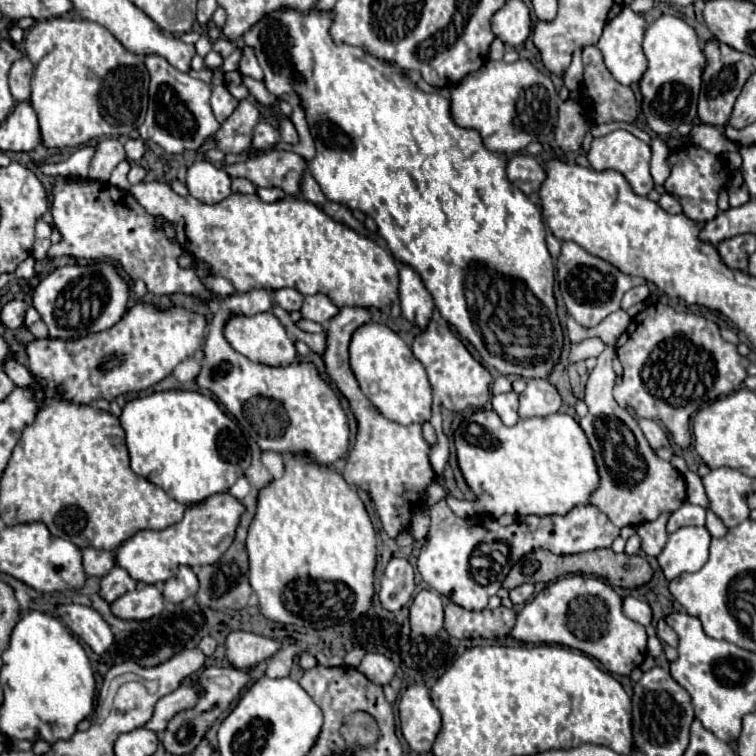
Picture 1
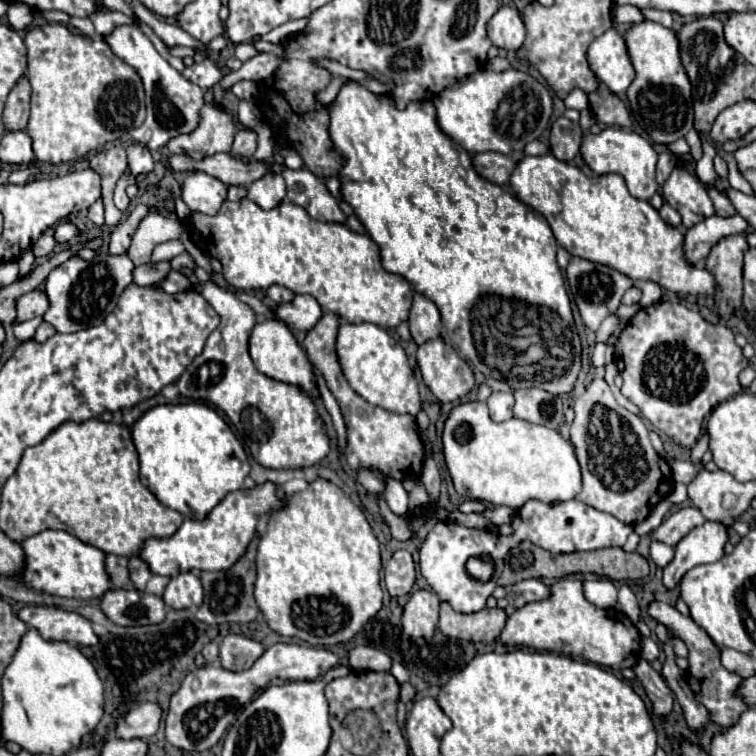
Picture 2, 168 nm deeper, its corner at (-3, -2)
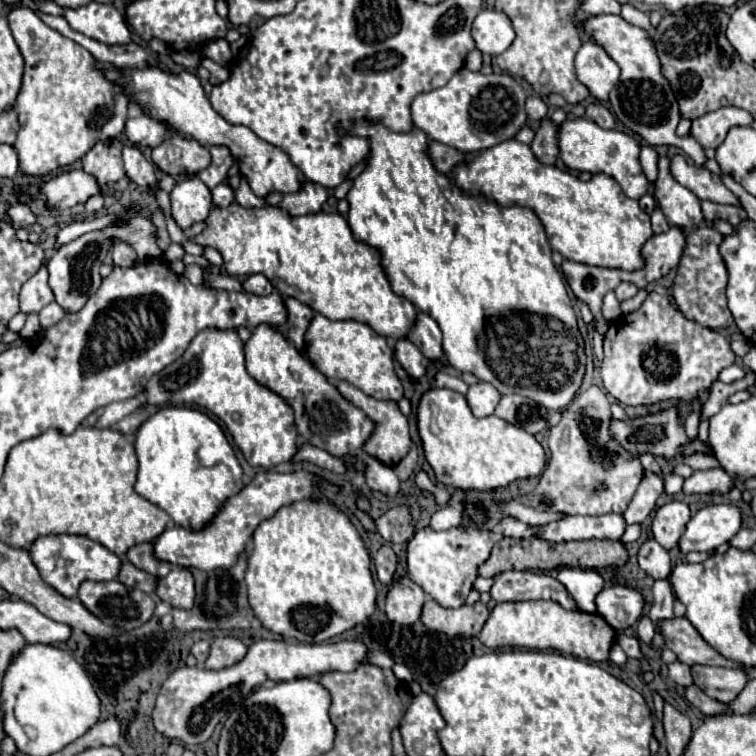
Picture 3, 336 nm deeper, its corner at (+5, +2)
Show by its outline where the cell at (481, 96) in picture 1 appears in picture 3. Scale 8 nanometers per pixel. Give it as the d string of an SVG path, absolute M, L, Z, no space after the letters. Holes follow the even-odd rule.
M460 69L444 87L420 93L412 101L412 121L432 141L464 153L478 153L518 133L526 123L526 93L510 75L482 75Z

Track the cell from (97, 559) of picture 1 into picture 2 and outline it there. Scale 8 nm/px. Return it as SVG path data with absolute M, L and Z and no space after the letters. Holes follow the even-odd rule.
M106 555L106 573L116 587L128 587L128 559L118 555Z

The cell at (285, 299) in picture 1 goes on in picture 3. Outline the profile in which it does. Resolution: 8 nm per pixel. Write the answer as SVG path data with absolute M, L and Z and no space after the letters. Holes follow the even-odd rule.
M250 275L242 281L242 289L254 295L270 295L274 291L272 283L264 275Z

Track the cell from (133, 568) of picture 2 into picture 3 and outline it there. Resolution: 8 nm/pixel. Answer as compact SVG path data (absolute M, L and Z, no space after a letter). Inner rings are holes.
M154 541L134 545L132 549L128 549L126 559L128 559L130 563L134 563L138 569L144 569L144 571L148 571L148 573L152 573L152 575L158 573L160 561L158 561L156 555L154 555Z

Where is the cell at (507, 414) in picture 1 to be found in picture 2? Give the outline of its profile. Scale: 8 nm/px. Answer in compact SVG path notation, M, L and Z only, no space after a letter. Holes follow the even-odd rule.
M492 393L490 399L486 401L490 409L490 417L496 423L512 419L512 401L514 401L512 393Z

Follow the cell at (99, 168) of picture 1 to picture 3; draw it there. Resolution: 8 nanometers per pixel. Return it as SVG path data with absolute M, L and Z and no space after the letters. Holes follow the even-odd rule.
M98 141L82 159L82 167L94 175L100 185L120 181L126 175L122 169L122 141Z

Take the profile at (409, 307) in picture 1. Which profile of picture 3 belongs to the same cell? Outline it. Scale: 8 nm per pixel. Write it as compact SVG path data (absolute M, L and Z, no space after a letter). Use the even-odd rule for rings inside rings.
M418 313L416 323L414 323L408 339L428 359L440 359L444 355L444 351L442 351L442 331L440 331L438 323L430 315L426 315L426 313Z

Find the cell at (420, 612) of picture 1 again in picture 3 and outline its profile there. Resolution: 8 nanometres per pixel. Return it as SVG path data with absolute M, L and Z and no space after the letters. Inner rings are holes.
M400 577L392 583L386 595L386 615L390 621L400 625L412 625L420 619L426 593L408 577Z

